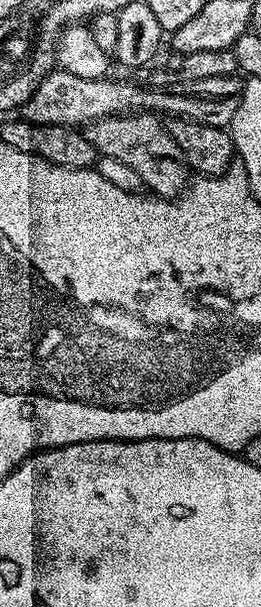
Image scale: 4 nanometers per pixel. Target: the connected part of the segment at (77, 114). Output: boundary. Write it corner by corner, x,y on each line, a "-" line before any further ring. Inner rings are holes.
63,69
53,70
36,86
36,92
24,102
23,118
38,125
60,125
80,129
104,115
151,112
152,103
148,99
157,99
160,103
165,102
165,116
191,117
198,123
227,128
238,109
240,94
244,91
245,85
245,80
239,74
192,79
189,83
180,84
175,90
166,87
137,86
132,81
119,83
112,78
87,79
74,77
74,73

